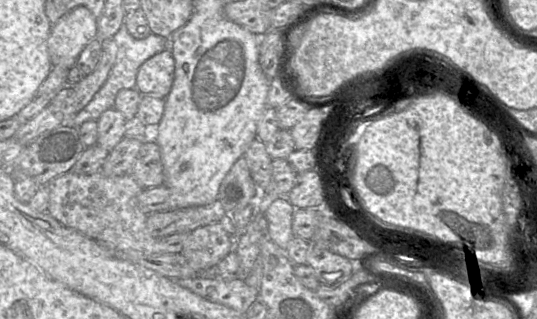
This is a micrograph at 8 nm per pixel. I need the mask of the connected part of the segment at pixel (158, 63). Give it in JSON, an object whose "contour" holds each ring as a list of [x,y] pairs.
{"contour":[[[166,49],[146,60],[136,76],[136,89],[142,96],[165,99],[174,81],[175,61]]]}

